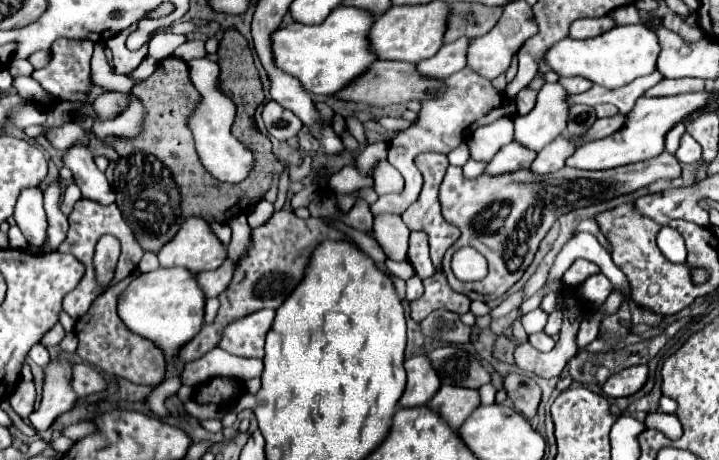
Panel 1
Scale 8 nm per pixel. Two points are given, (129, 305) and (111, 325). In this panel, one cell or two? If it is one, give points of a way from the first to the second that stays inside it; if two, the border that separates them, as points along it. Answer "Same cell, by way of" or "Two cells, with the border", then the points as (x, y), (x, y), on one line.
Two cells, with the border (126, 284), (126, 290), (118, 299), (118, 315), (125, 323), (125, 326), (130, 328), (130, 331), (139, 334), (139, 336)

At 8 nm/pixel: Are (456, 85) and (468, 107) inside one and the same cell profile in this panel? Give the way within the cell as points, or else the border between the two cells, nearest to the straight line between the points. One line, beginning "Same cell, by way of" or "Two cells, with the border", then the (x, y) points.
Same cell, by way of (462, 95)

